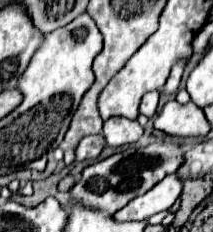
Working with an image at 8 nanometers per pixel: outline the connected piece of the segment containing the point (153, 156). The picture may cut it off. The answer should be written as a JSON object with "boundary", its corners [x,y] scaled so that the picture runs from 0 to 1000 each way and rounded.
{"boundary":[[[709,616],[662,642],[559,651],[484,694],[455,694],[455,703],[399,720],[380,746],[380,772],[333,806],[324,841],[333,841],[333,866],[352,866],[352,875],[390,875],[399,892],[427,892],[446,909],[531,927],[549,901],[587,892],[634,841],[671,841],[671,823],[700,823],[775,754],[822,746],[850,703],[859,703],[859,659],[840,651],[840,634],[822,616],[765,616],[765,625]]]}

